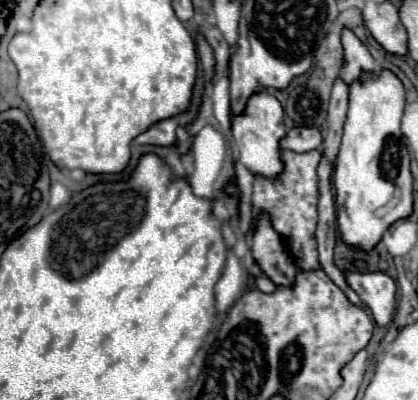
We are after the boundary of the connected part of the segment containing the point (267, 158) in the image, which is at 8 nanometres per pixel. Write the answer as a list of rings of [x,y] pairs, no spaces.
[[[256,93],[250,97],[244,115],[232,119],[232,141],[238,151],[240,163],[254,175],[262,175],[268,179],[278,179],[280,173],[284,171],[284,161],[282,161],[282,145],[280,141],[286,135],[284,127],[284,111],[282,105],[278,103],[276,97],[268,93]]]

